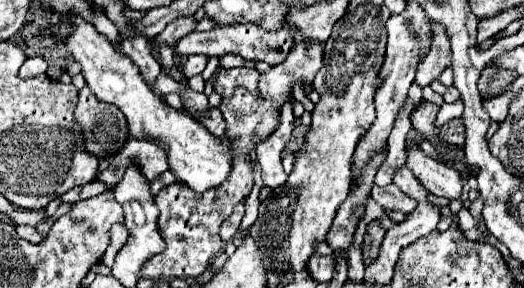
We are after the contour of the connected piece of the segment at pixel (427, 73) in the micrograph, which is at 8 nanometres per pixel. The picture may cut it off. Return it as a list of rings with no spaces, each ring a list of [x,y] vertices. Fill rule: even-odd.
[[[433,23],[433,29],[435,29],[435,39],[431,41],[431,49],[423,55],[421,65],[417,69],[417,77],[415,77],[415,83],[419,87],[425,87],[431,81],[435,81],[451,65],[449,63],[449,37],[447,37],[447,31],[439,23]]]

